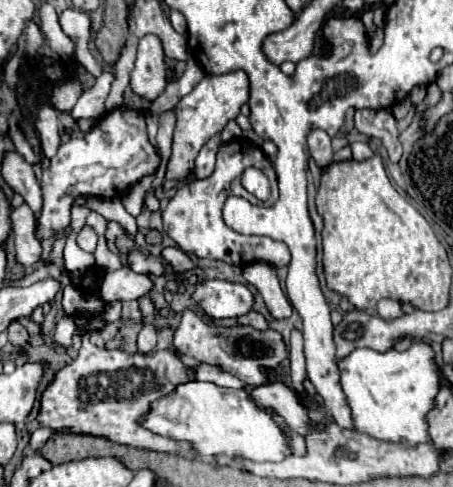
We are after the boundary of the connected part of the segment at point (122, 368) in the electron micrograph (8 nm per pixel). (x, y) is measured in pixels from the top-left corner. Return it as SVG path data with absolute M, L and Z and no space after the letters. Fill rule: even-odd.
M83 342L77 358L55 372L43 390L37 422L53 432L85 432L89 436L105 436L117 444L127 444L133 448L189 454L189 442L173 442L157 436L141 428L139 422L153 400L171 394L177 384L187 380L193 380L189 368L171 350L127 354Z

